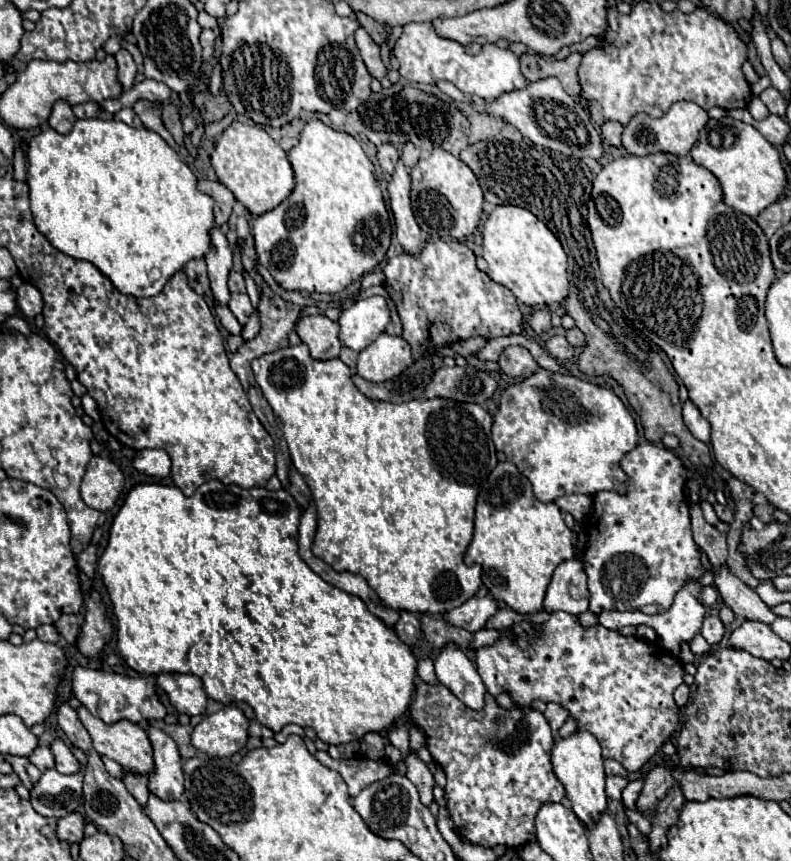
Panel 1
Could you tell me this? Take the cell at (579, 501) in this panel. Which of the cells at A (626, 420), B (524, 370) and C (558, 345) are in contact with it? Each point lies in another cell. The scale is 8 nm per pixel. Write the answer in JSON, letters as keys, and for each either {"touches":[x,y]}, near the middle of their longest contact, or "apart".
{"A":{"touches":[573,493]},"B":"apart","C":"apart"}

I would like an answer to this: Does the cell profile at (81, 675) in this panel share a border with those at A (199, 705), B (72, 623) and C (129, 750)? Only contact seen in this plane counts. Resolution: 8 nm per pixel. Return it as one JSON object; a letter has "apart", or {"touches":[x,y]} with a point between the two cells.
{"A":{"touches":[155,684]},"B":"apart","C":{"touches":[105,722]}}

